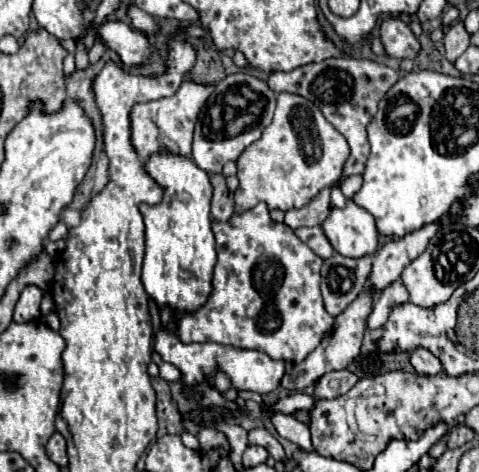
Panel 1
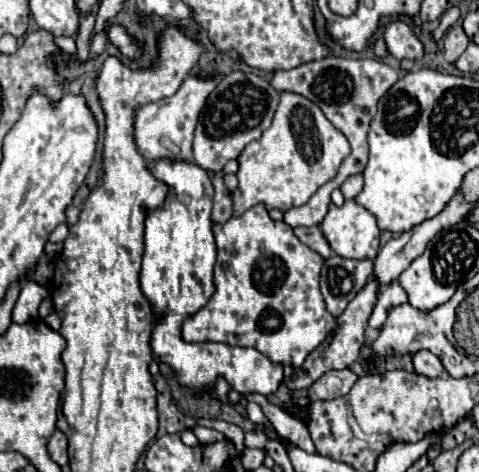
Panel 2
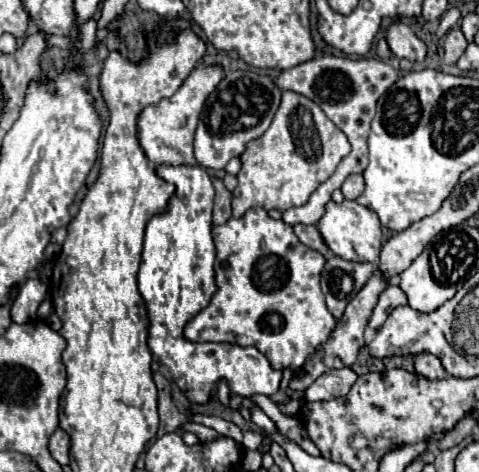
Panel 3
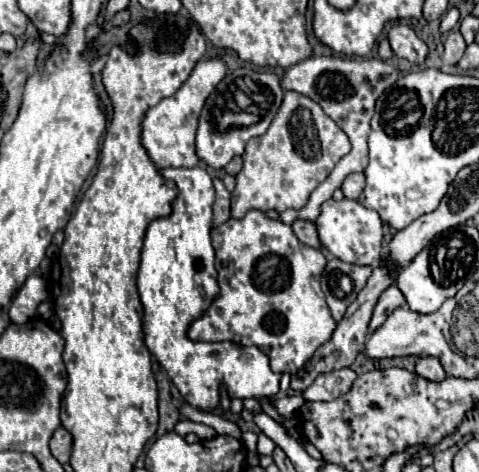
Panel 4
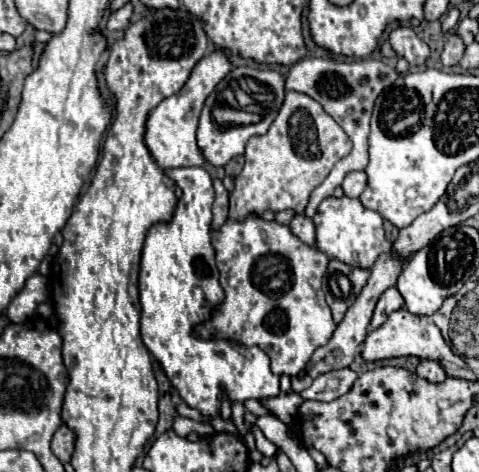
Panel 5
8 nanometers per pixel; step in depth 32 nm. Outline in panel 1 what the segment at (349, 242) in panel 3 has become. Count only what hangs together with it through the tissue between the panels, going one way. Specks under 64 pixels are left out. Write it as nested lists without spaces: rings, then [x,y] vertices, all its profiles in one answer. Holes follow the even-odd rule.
[[[348,200],[344,208],[332,208],[322,222],[332,248],[348,258],[372,256],[378,250],[378,228],[374,216]]]

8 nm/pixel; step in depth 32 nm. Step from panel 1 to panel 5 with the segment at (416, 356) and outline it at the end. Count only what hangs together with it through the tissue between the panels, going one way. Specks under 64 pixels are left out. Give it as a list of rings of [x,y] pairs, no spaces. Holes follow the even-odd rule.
[[[422,360],[416,368],[416,374],[420,378],[426,378],[428,382],[434,382],[434,384],[446,380],[446,372],[440,368],[438,362],[432,362],[432,360]]]

